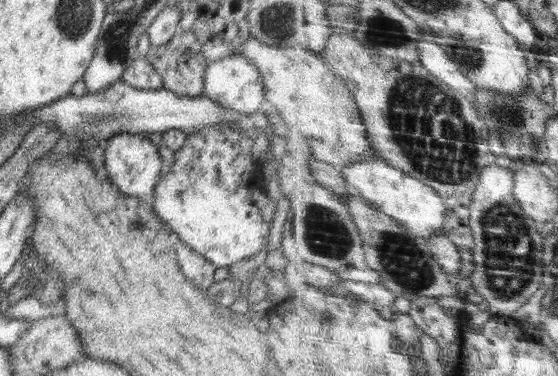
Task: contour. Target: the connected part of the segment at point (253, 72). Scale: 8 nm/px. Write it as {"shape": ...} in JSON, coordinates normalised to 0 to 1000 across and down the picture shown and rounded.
{"shape":[[[419,141],[371,170],[366,197],[364,253],[427,301],[459,301],[478,285],[473,223],[462,181],[435,146]]]}

